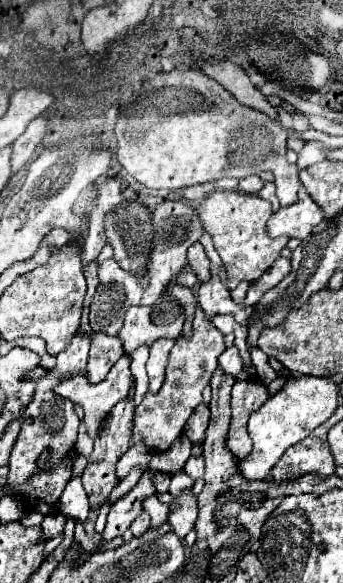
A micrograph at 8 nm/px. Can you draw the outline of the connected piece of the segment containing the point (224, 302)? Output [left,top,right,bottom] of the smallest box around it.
[197,273,258,324]

